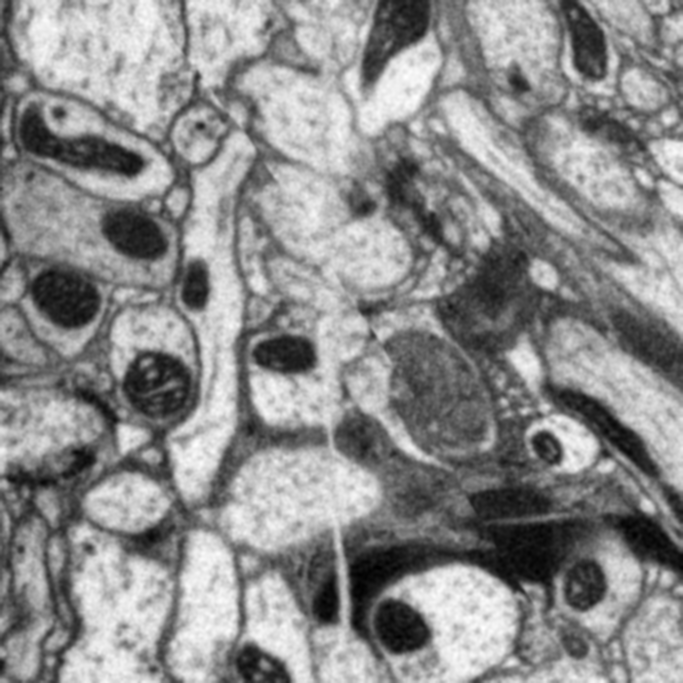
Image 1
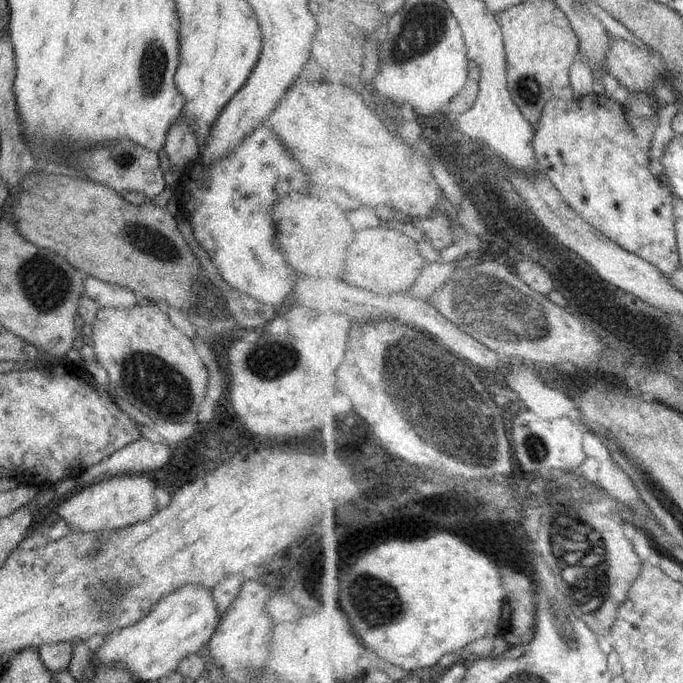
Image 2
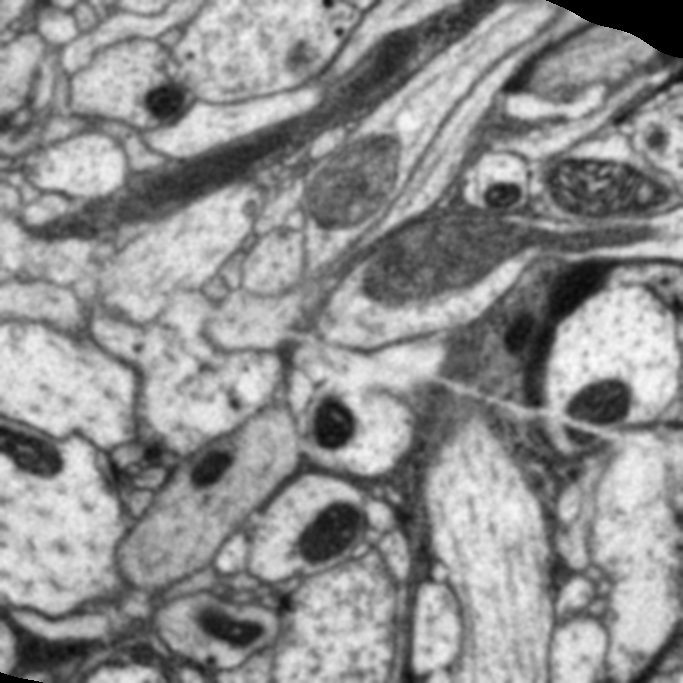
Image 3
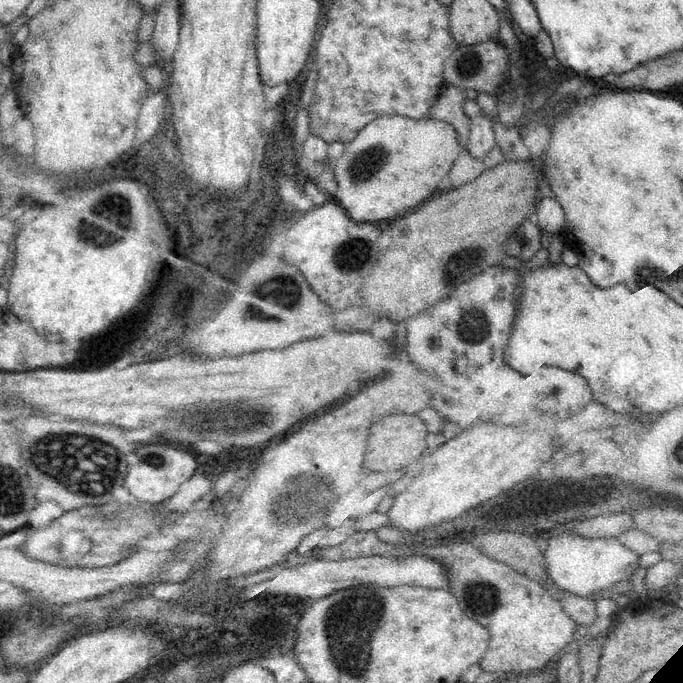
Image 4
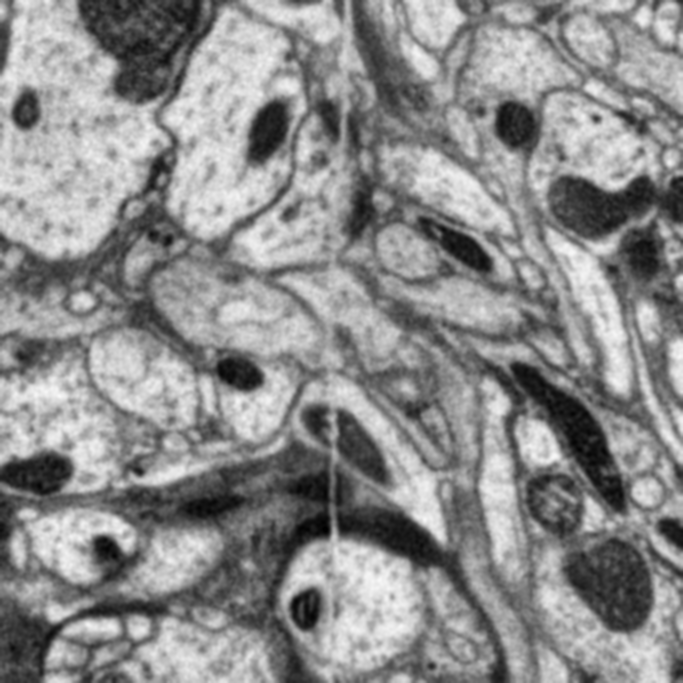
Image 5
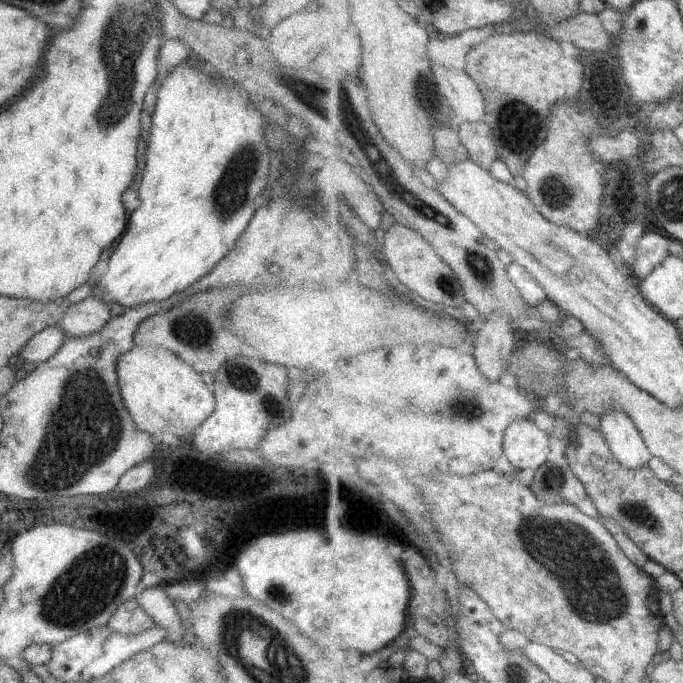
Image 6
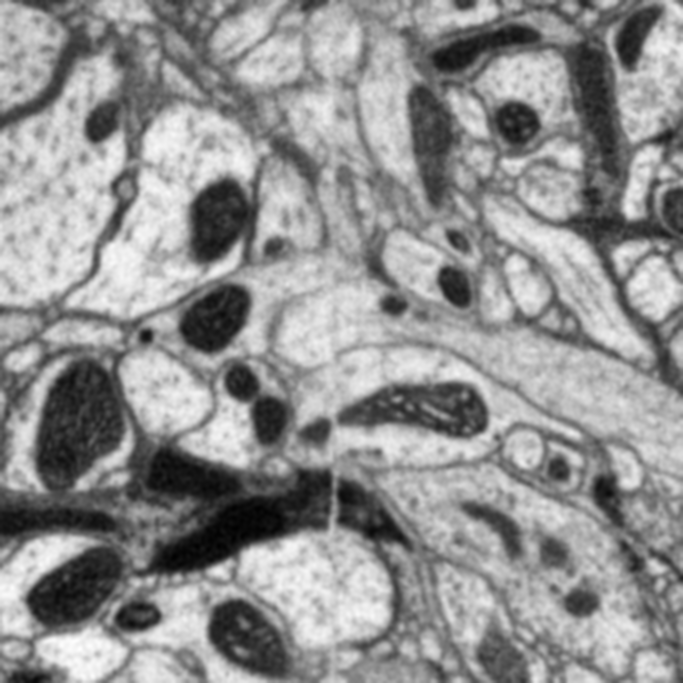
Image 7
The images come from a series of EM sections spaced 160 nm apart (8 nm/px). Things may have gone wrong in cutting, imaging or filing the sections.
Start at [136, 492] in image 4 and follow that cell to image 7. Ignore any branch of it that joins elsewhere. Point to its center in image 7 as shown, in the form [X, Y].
[526, 449]

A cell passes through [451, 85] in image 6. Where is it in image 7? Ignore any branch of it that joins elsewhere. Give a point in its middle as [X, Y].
[471, 113]

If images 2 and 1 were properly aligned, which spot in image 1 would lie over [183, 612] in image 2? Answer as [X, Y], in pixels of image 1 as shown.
[199, 621]

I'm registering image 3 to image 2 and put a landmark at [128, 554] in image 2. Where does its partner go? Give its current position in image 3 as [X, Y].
[480, 606]

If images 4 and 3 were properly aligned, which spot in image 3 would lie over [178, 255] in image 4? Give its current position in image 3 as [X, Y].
[510, 407]

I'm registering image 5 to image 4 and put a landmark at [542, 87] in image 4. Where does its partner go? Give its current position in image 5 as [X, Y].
[22, 267]

